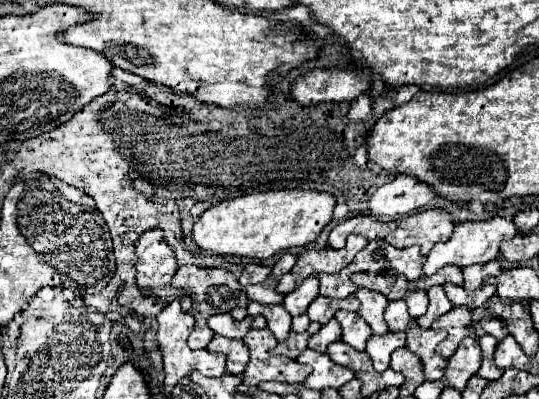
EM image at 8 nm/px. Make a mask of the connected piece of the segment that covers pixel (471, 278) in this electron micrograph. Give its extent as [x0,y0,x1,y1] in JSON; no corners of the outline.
[463,260,501,290]

